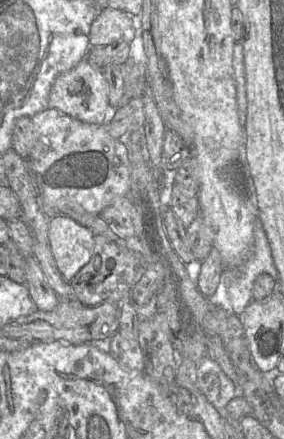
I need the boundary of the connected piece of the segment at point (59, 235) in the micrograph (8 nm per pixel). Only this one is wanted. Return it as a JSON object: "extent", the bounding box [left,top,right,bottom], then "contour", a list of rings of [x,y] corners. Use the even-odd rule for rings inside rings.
{"extent":[49,215,94,281],"contour":[[[54,215],[49,223],[49,246],[57,267],[66,281],[89,262],[94,234],[68,215]]]}

